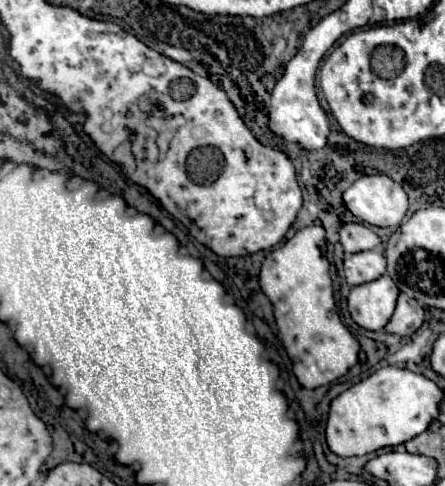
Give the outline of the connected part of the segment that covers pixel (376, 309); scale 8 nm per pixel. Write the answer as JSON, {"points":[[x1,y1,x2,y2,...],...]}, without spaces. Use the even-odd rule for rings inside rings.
{"points":[[382,275,376,281,352,287,348,295,348,309,360,327,380,331,394,313,398,293,400,291,394,281,388,275]]}

